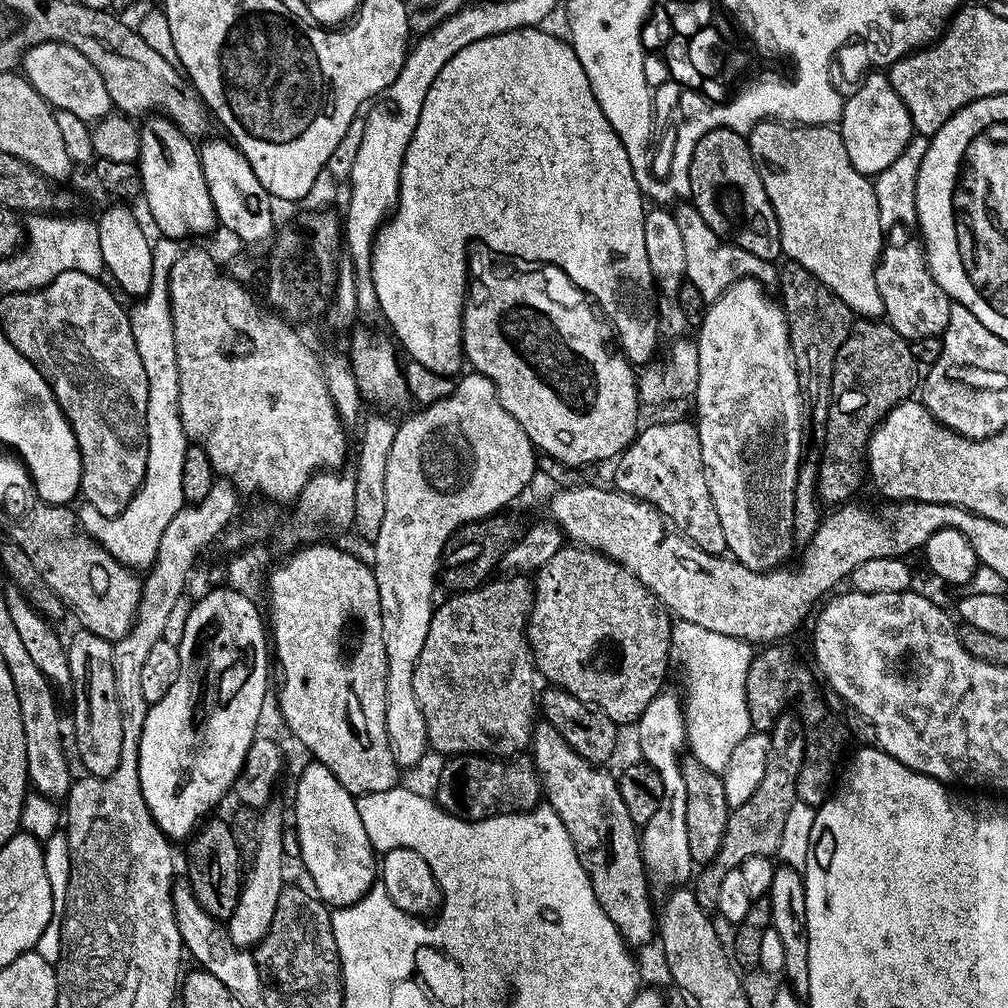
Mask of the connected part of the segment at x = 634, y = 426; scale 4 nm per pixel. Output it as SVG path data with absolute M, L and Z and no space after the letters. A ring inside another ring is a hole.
M480 272L476 276L476 281L474 280L475 276L470 284L470 292L471 295L473 292L480 300L474 301L473 304L471 301L464 305L464 317L460 327L460 342L464 345L464 360L467 363L472 363L471 367L475 371L490 378L490 382L496 387L496 393L502 406L506 406L506 410L518 422L518 426L522 426L522 430L526 430L532 447L543 455L545 452L546 455L553 456L560 464L600 464L603 460L615 461L620 453L627 450L632 445L632 441L636 439L636 433L641 427L640 411L642 411L642 405L637 373L634 371L633 365L629 364L619 351L613 348L612 352L611 346L608 345L610 328L603 315L595 307L592 307L593 309L587 308L584 304L559 304L558 301L551 300L538 285L532 284L528 288L527 282L520 276L496 277L492 272ZM527 288L528 304L523 304L524 291Z

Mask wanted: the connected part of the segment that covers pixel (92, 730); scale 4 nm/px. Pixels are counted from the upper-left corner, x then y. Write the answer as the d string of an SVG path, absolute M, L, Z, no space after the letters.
M77 631L77 636L67 641L70 666L70 693L72 692L72 732L76 735L76 756L83 771L90 776L109 776L118 770L118 758L122 758L122 714L118 710L118 686L114 686L112 665L113 641L98 638L98 634Z

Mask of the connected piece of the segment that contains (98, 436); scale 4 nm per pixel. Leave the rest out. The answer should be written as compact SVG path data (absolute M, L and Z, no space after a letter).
M66 272L45 288L11 293L7 297L8 309L4 312L2 335L37 368L52 387L54 398L78 442L79 495L88 499L85 500L87 507L96 516L111 518L126 510L134 494L144 484L148 461L148 379L146 366L142 366L142 358L134 342L129 309L120 305L121 297L115 291L112 293L102 281L90 274Z

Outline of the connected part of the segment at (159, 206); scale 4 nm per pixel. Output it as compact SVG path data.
M156 128L149 132L140 132L140 173L142 174L142 186L144 187L143 203L148 203L148 212L156 223L156 228L164 236L172 240L184 240L187 236L204 236L212 227L217 227L218 219L214 202L210 196L210 190L206 184L206 178L200 165L200 154L197 145L189 137L183 134L176 136L160 136Z

